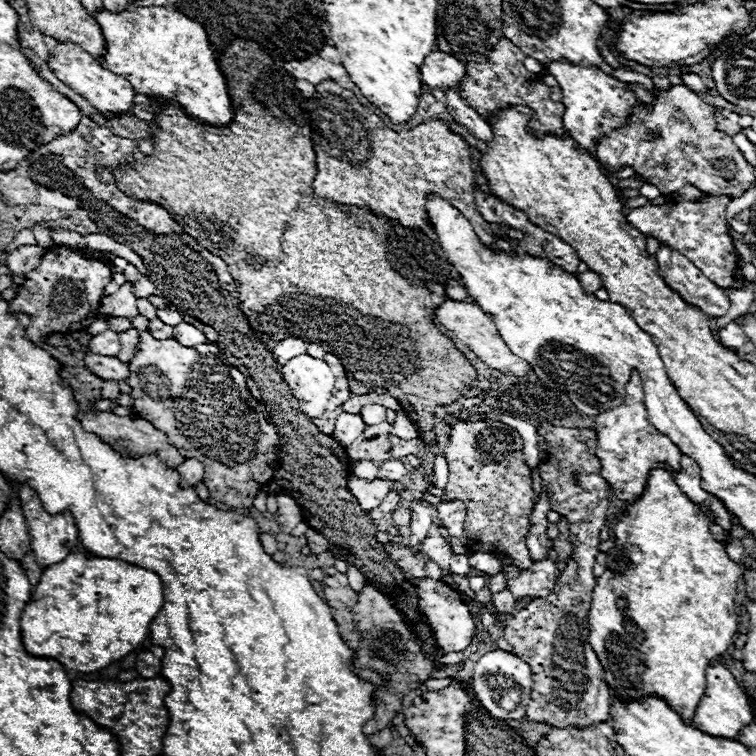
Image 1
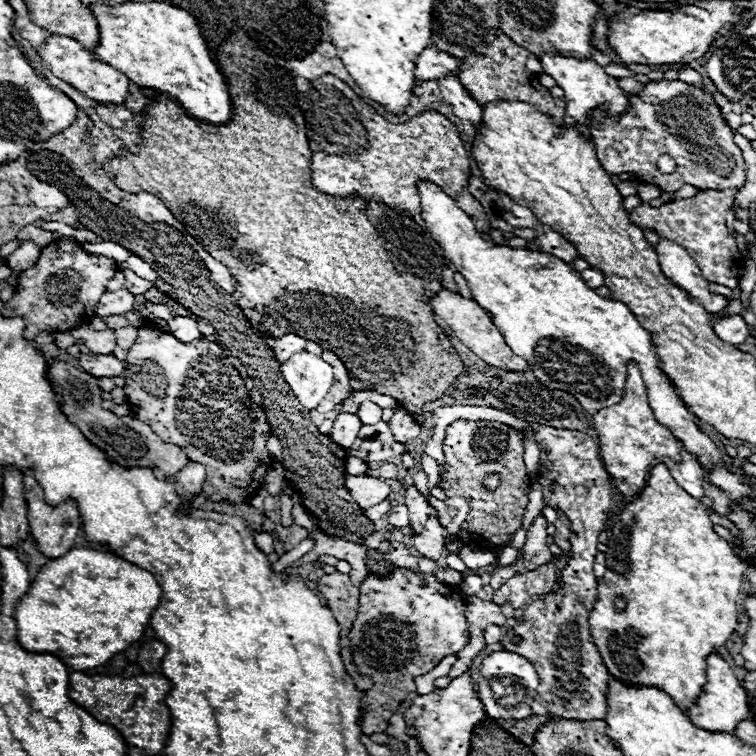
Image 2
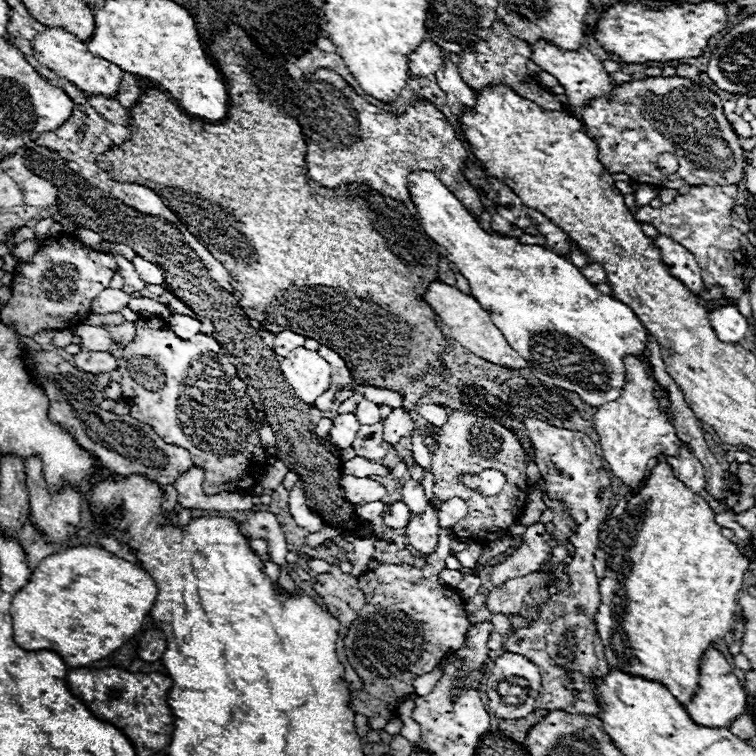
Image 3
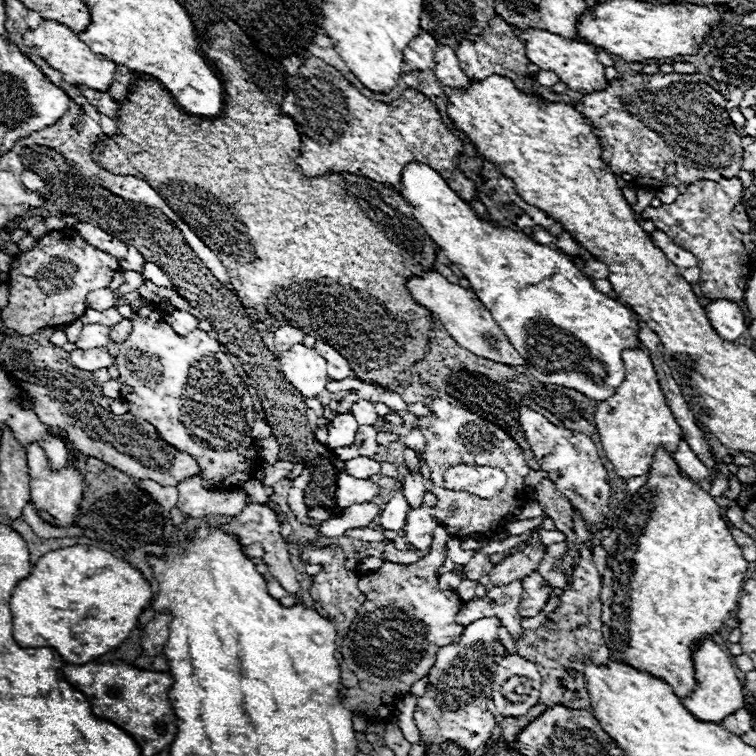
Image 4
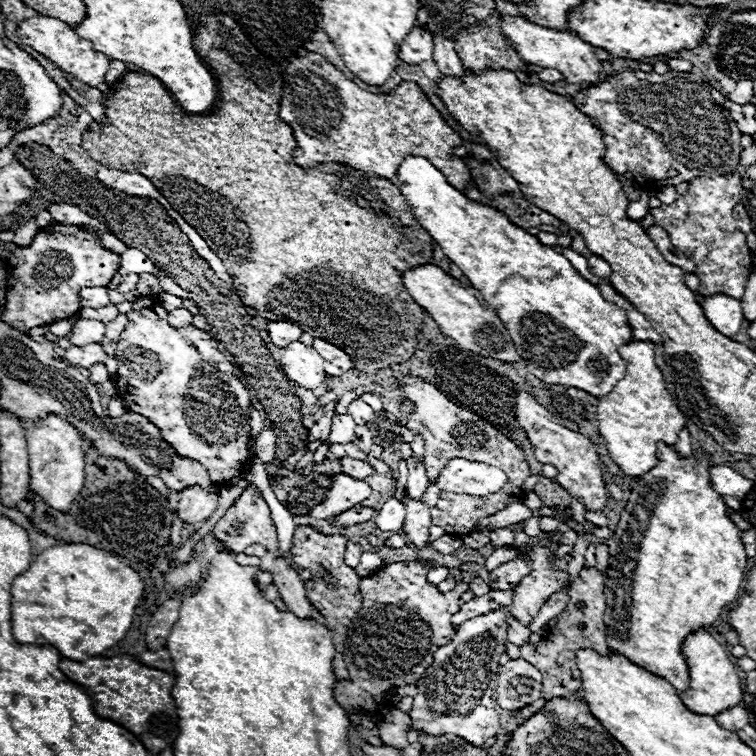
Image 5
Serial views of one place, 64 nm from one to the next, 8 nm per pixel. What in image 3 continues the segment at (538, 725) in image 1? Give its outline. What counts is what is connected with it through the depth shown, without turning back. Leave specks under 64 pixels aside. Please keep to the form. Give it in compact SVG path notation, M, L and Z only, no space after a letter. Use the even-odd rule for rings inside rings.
M534 710L532 714L528 714L526 718L520 718L518 722L500 720L500 732L502 732L506 738L510 738L510 740L514 740L514 742L520 742L520 744L522 744L522 742L526 740L528 730L530 730L536 722L540 722L544 716L546 716L546 712L544 712L544 710Z

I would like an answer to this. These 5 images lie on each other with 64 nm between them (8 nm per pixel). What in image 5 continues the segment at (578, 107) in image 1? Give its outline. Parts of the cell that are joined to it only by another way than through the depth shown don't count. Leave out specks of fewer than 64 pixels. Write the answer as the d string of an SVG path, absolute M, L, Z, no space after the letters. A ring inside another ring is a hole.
M500 16L500 30L506 36L506 42L522 54L522 60L542 66L542 68L556 68L564 76L566 82L570 84L580 84L580 86L594 86L602 82L600 72L602 64L598 62L594 48L586 42L582 42L576 34L570 34L568 30L552 30L546 26L538 26L526 18L520 16Z

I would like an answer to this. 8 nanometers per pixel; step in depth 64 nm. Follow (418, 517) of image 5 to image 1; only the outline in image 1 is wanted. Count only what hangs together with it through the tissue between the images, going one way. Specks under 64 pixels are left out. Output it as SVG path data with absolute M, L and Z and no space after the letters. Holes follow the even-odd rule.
M432 526L436 530L430 530L430 534L424 538L422 546L420 546L420 552L424 556L428 556L430 560L434 560L440 568L448 568L448 562L450 562L450 556L452 556L452 550L448 546L448 542L438 534L438 526Z

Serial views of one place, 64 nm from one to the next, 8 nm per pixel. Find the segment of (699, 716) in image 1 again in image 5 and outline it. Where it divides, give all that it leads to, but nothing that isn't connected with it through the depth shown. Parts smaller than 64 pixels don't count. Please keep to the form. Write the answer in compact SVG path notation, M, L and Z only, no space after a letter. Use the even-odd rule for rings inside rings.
M694 630L686 636L682 644L682 654L686 658L688 670L690 670L690 686L680 694L682 702L690 708L696 710L698 714L714 716L730 706L740 704L742 700L742 684L736 674L734 664L730 662L724 646L716 642L706 630Z

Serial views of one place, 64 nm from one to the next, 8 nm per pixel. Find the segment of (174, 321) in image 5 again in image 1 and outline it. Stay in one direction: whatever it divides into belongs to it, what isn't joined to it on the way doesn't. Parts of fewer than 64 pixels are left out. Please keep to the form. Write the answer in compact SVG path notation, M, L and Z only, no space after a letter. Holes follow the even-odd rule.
M184 320L174 326L174 338L176 338L178 342L182 342L182 346L196 346L196 344L206 342L204 334L202 334L198 328L194 328L192 324L184 322Z

